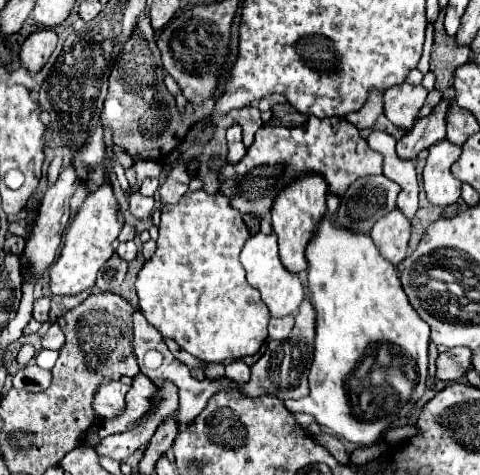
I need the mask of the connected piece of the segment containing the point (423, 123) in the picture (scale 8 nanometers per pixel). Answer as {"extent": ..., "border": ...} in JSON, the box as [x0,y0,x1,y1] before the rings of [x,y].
{"extent":[398,99,454,159],"border":[[[442,99],[428,117],[418,119],[414,127],[398,141],[398,155],[402,159],[416,159],[420,151],[440,143],[446,137],[446,113],[454,99]]]}

